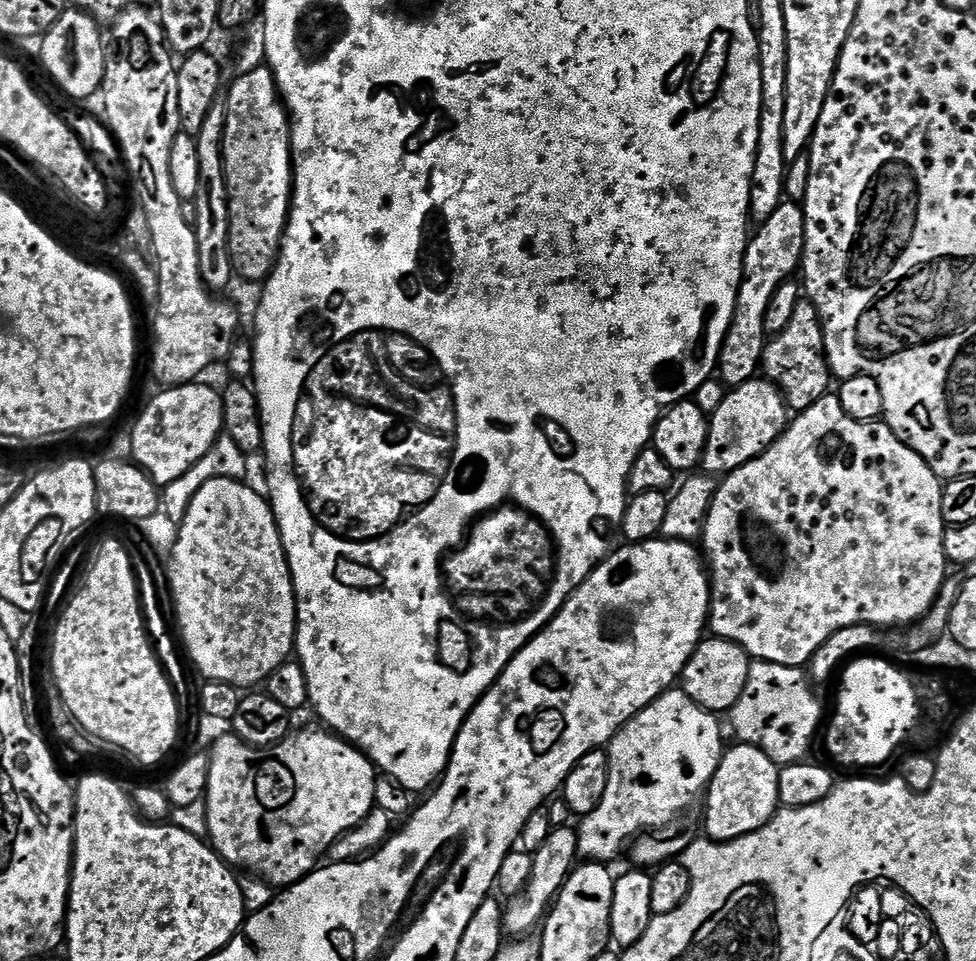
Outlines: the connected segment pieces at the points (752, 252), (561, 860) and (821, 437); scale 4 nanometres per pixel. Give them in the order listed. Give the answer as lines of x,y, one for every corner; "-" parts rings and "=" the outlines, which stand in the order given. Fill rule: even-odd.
785,199
767,213
764,225
755,229
744,255
744,279
740,282
734,318
722,342
718,376
729,389
757,379
764,362
766,310
775,292
797,275
804,259
804,209
795,200
-
796,272
796,275
794,275
=
553,827
552,833
548,835
548,840
542,842
542,846
532,857
530,882
524,888
523,893
513,899
516,901
505,907
505,933
516,938
524,938
541,927
542,921
547,917
556,897
560,895
564,884
572,875
572,869
577,867
579,854
577,829
575,827
=
829,394
823,396
821,400
815,400
805,412
799,413
785,428
782,435
770,445
760,456
755,456
750,462
743,464
738,470
727,473
723,477
722,483
716,492
716,496
709,506
708,517
704,521
702,541
703,551
706,553
707,563
710,565
710,583
712,585
712,603
710,605
710,632
713,637
721,640
729,640
738,646
742,646
748,651
752,660
765,660
766,662
778,662
778,666
794,666
795,668
804,668
811,661
820,647
828,641
832,635
838,630
846,630
846,626
854,626
855,624
870,624
874,628
881,630
889,630
895,624
911,625
913,622
919,621
924,613
932,606
932,601
940,595
942,586
946,577
949,575
950,565
946,558
946,550
944,549
944,530
945,522
942,518
942,494
944,493
944,484
940,477
934,474
932,467
924,461
920,455
910,446
906,446
906,442
902,442
902,438
898,438
898,434
894,434
894,430
886,422
873,422
871,420
855,420
850,418
850,414
846,414
846,410
842,410
842,402
839,395

